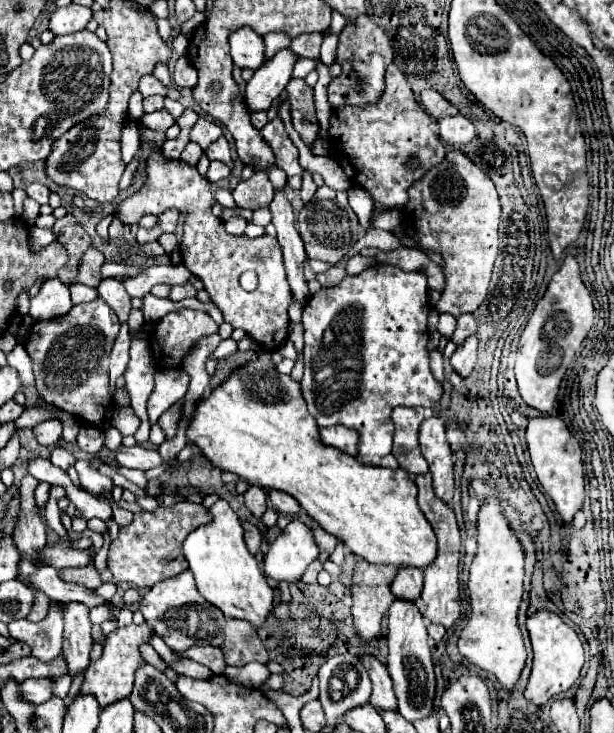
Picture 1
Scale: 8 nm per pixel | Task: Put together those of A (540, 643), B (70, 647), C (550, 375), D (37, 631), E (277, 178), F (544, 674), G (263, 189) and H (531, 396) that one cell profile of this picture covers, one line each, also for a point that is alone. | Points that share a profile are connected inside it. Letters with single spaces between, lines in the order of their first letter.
A F
B
C H
D
E
G

